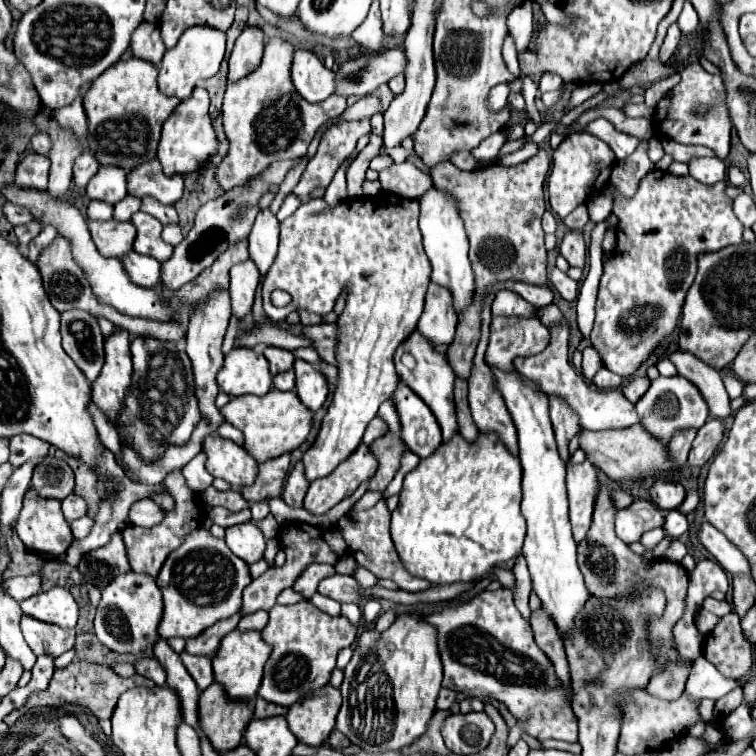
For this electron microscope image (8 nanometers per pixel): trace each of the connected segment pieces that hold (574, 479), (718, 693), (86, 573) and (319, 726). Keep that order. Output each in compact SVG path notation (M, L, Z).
M588 461L580 465L568 465L566 485L568 485L570 523L574 531L574 541L576 545L580 545L580 541L588 537L588 529L592 525L592 513L600 489L596 467Z
M698 657L698 661L692 663L692 675L686 681L686 695L692 701L700 701L704 697L718 701L736 686L736 681L722 677L704 657Z
M114 533L108 545L84 555L80 559L78 571L88 581L88 585L94 585L98 589L104 589L108 581L112 581L112 577L118 577L120 573L130 571L122 535Z
M326 685L324 689L314 691L310 697L300 699L288 709L286 715L290 731L296 735L298 741L306 745L322 745L336 725L340 701L340 691L332 685Z

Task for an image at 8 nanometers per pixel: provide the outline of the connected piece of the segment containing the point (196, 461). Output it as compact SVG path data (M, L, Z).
M198 453L198 455L182 469L182 475L184 475L184 479L186 479L188 489L192 489L192 491L198 493L198 495L204 493L204 491L212 485L212 481L214 481L214 477L206 471L204 461L206 461L206 455L204 455L204 453Z

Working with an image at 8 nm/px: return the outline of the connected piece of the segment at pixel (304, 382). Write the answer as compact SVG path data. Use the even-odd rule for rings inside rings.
M296 359L294 373L296 373L296 393L300 401L308 409L318 411L328 397L328 383L324 373L314 369L314 365L306 363L304 359Z

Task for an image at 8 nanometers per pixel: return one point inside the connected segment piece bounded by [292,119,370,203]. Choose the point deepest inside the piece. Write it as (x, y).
(338, 142)

